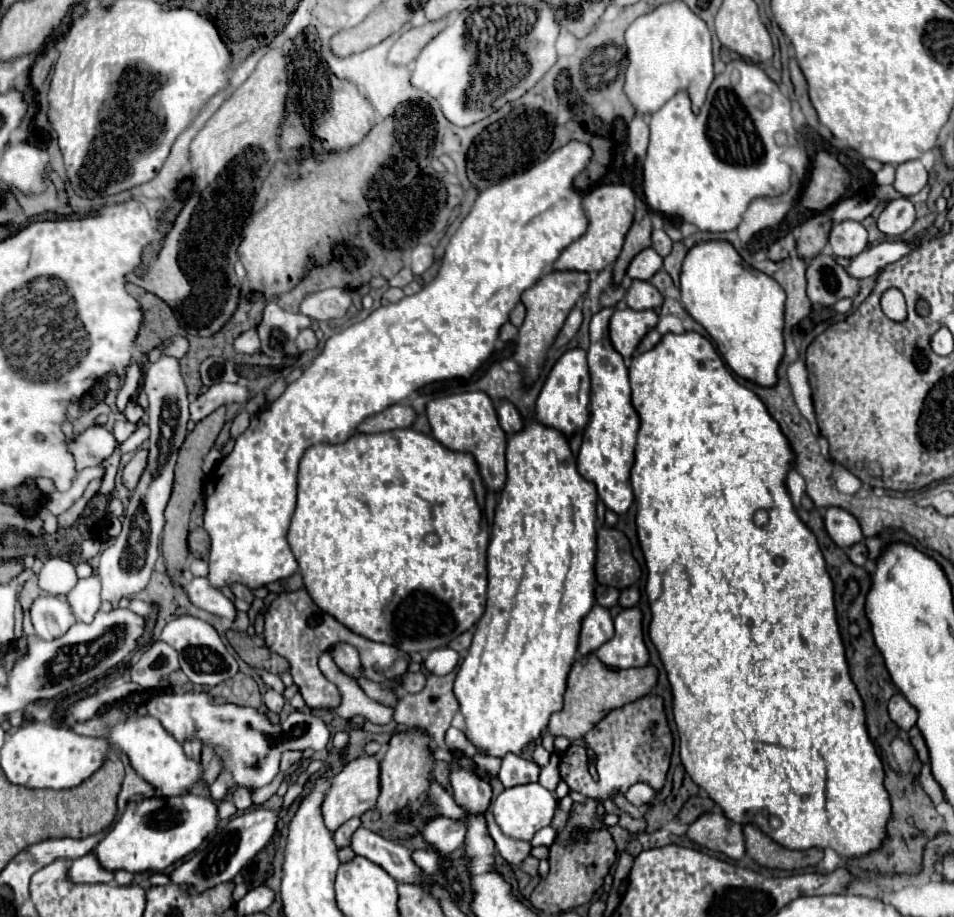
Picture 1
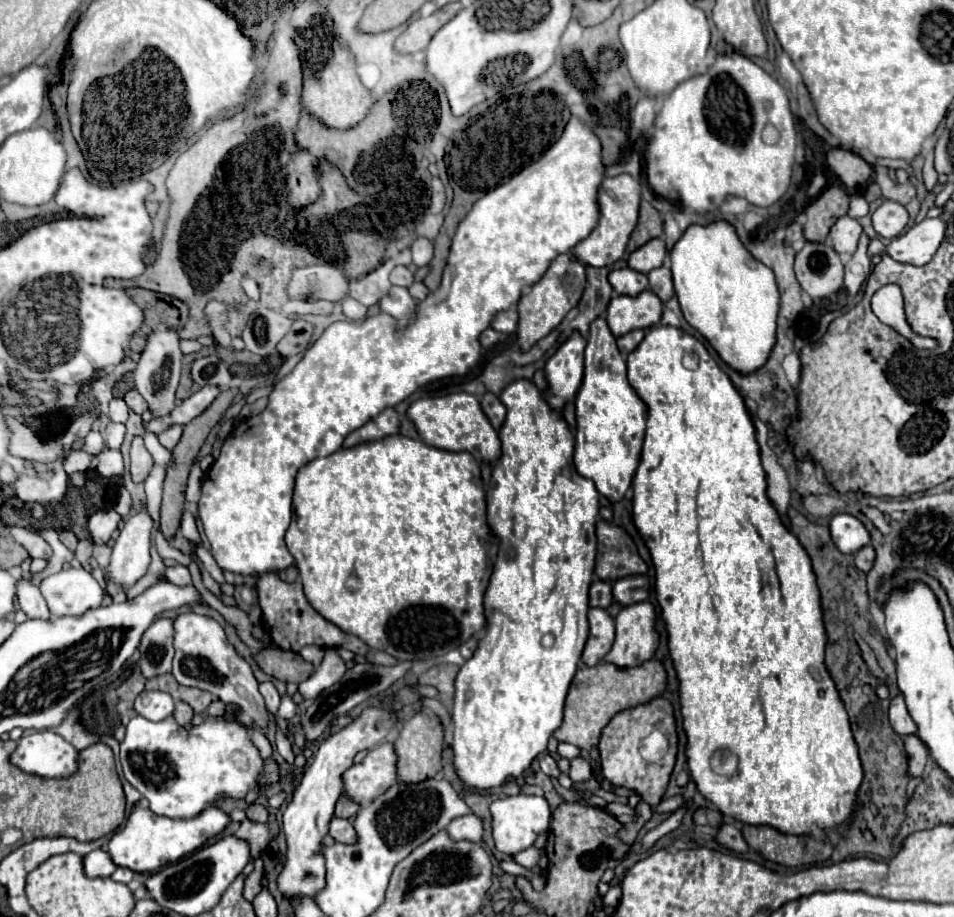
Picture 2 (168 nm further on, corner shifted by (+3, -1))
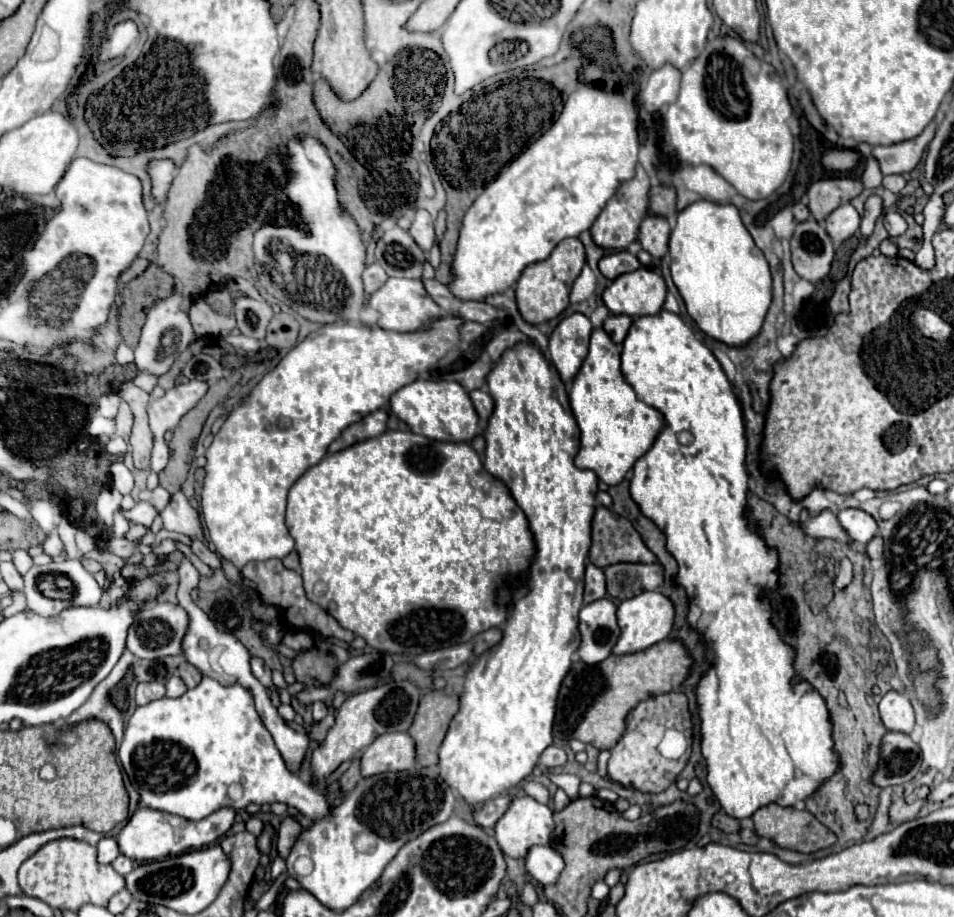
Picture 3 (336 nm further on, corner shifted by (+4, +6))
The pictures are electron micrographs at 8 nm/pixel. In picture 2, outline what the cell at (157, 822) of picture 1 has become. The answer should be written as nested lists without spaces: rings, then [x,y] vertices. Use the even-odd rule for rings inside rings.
[[[135,807],[123,825],[121,831],[115,831],[113,839],[109,841],[109,855],[115,865],[127,867],[131,871],[139,873],[155,873],[161,867],[179,861],[183,855],[189,855],[197,851],[201,845],[205,845],[211,837],[219,835],[227,825],[231,823],[231,817],[225,815],[219,807],[207,807],[201,815],[195,819],[167,819],[161,815],[151,813],[149,809]]]

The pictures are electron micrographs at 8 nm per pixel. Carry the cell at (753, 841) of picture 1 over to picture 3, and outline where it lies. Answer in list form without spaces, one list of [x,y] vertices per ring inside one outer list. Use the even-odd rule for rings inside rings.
[[[770,804],[760,808],[754,816],[754,830],[758,836],[768,838],[772,842],[776,842],[780,848],[788,848],[794,852],[804,852],[804,854],[812,854],[818,852],[822,848],[830,848],[838,842],[838,838],[834,836],[834,832],[830,832],[824,824],[820,824],[808,810],[800,812],[796,808],[782,808],[778,804]]]

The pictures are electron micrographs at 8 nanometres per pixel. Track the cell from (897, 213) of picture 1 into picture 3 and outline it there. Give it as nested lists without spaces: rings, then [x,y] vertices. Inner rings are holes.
[[[890,210],[890,212],[884,214],[884,228],[888,230],[890,238],[896,238],[896,236],[900,236],[900,234],[906,232],[906,220],[902,218],[900,212]]]

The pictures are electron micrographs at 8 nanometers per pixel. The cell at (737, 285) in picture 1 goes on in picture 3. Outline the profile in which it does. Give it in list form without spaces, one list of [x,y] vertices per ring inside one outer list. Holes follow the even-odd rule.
[[[700,200],[684,208],[670,234],[670,258],[672,280],[702,332],[728,346],[744,346],[760,334],[772,302],[772,276],[734,206]]]

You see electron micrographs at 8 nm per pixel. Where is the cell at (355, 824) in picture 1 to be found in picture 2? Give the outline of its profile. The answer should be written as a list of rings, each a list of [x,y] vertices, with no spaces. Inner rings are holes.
[[[343,791],[341,797],[339,797],[339,801],[337,801],[337,805],[335,805],[335,815],[343,817],[343,819],[349,819],[349,817],[353,817],[353,815],[357,813],[357,809],[359,809],[359,803],[353,801],[353,799]]]

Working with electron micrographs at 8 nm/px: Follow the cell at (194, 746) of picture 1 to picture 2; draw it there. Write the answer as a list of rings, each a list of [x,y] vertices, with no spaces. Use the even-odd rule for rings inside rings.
[[[177,701],[177,703],[175,703],[173,717],[177,719],[177,723],[187,725],[187,723],[191,721],[191,715],[193,715],[193,709],[189,707],[189,703],[185,703],[185,701]]]

